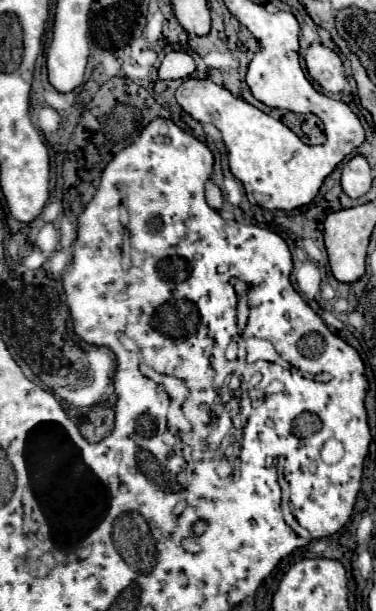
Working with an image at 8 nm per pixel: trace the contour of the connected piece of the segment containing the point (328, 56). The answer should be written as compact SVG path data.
M312 43L304 55L308 73L312 79L328 93L344 91L348 79L342 65L342 59L336 51L324 47L322 43Z

